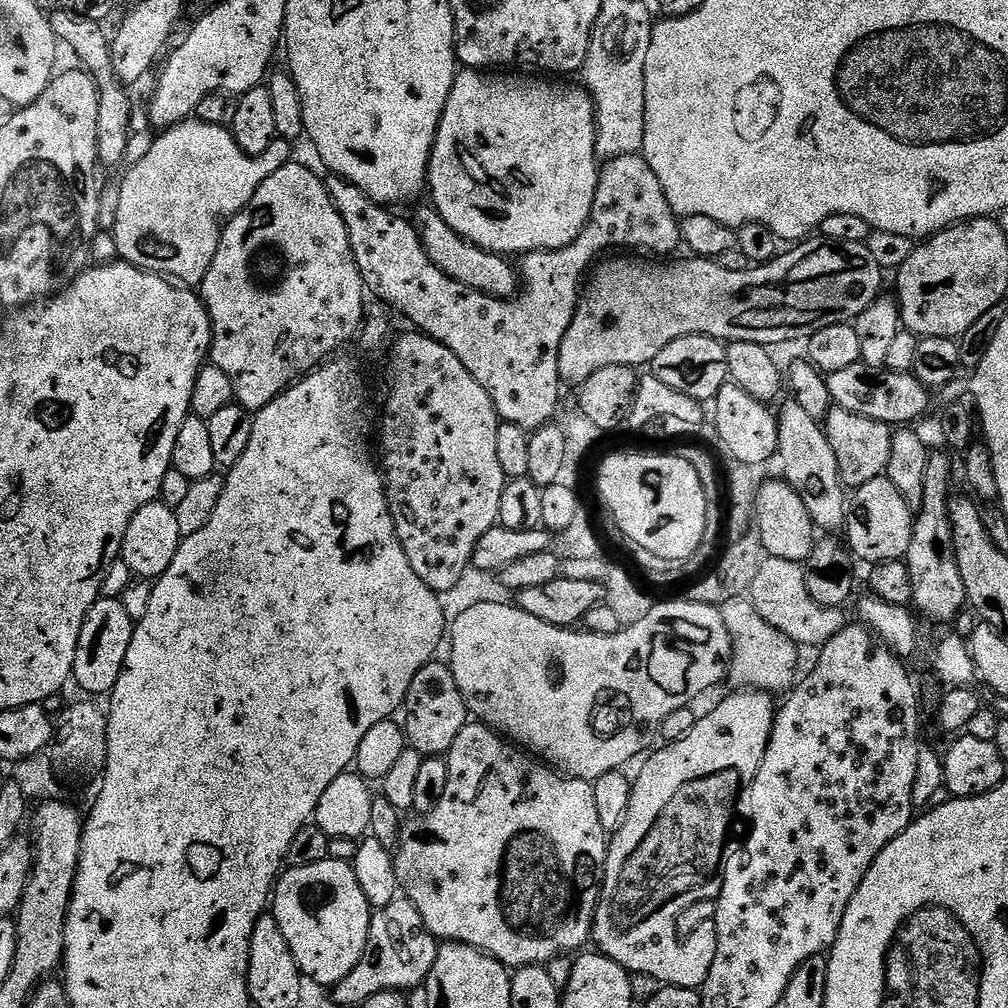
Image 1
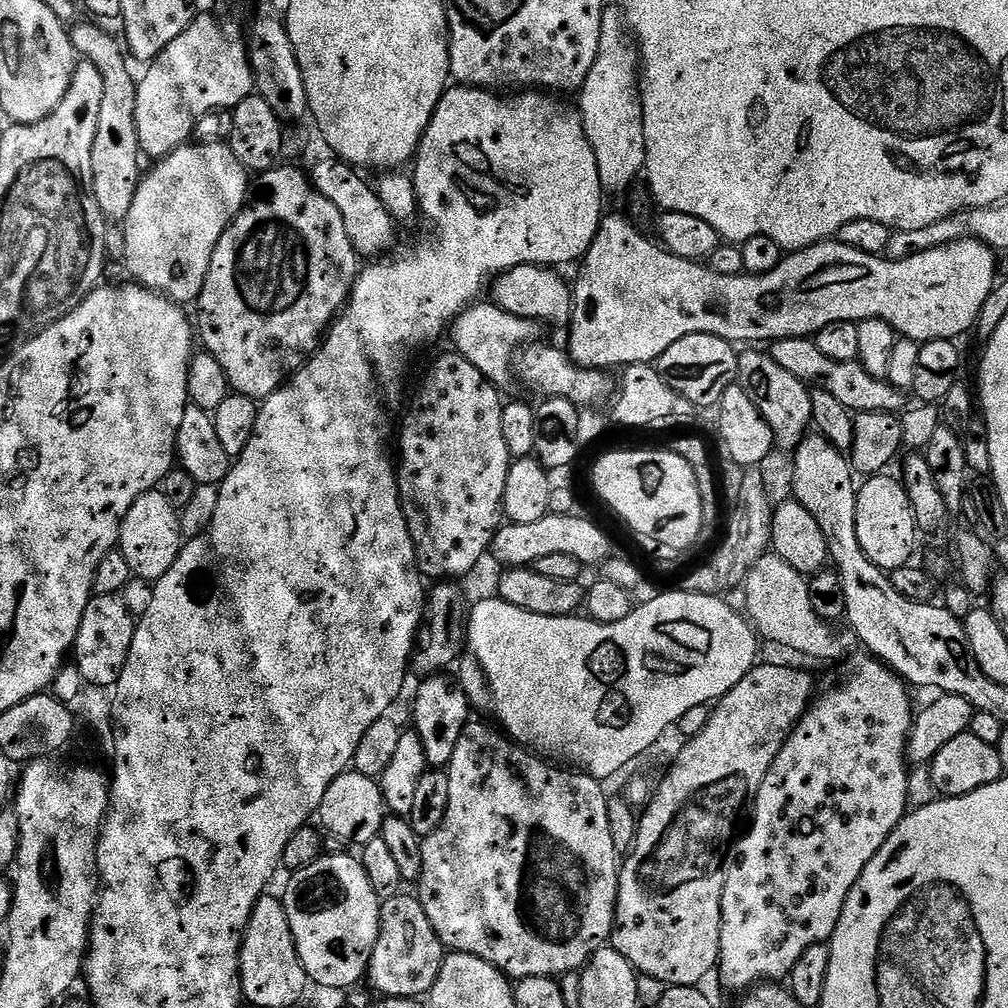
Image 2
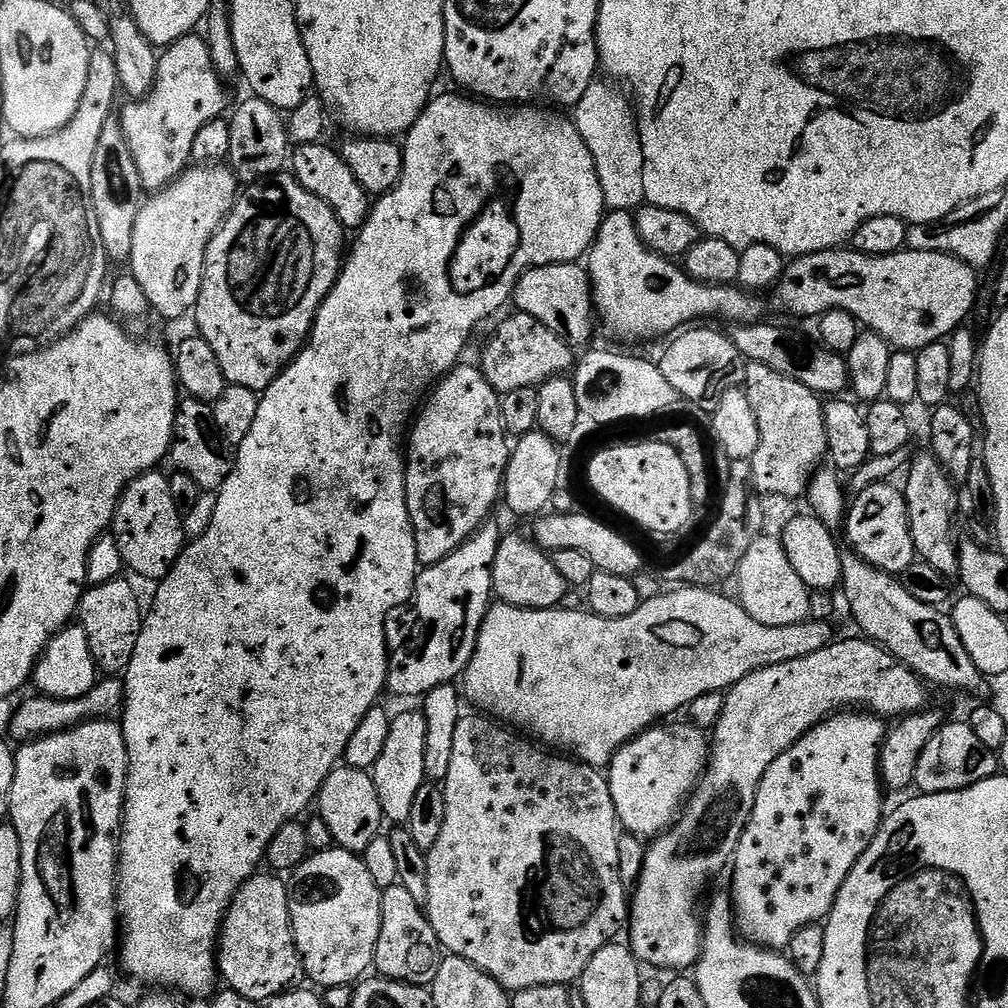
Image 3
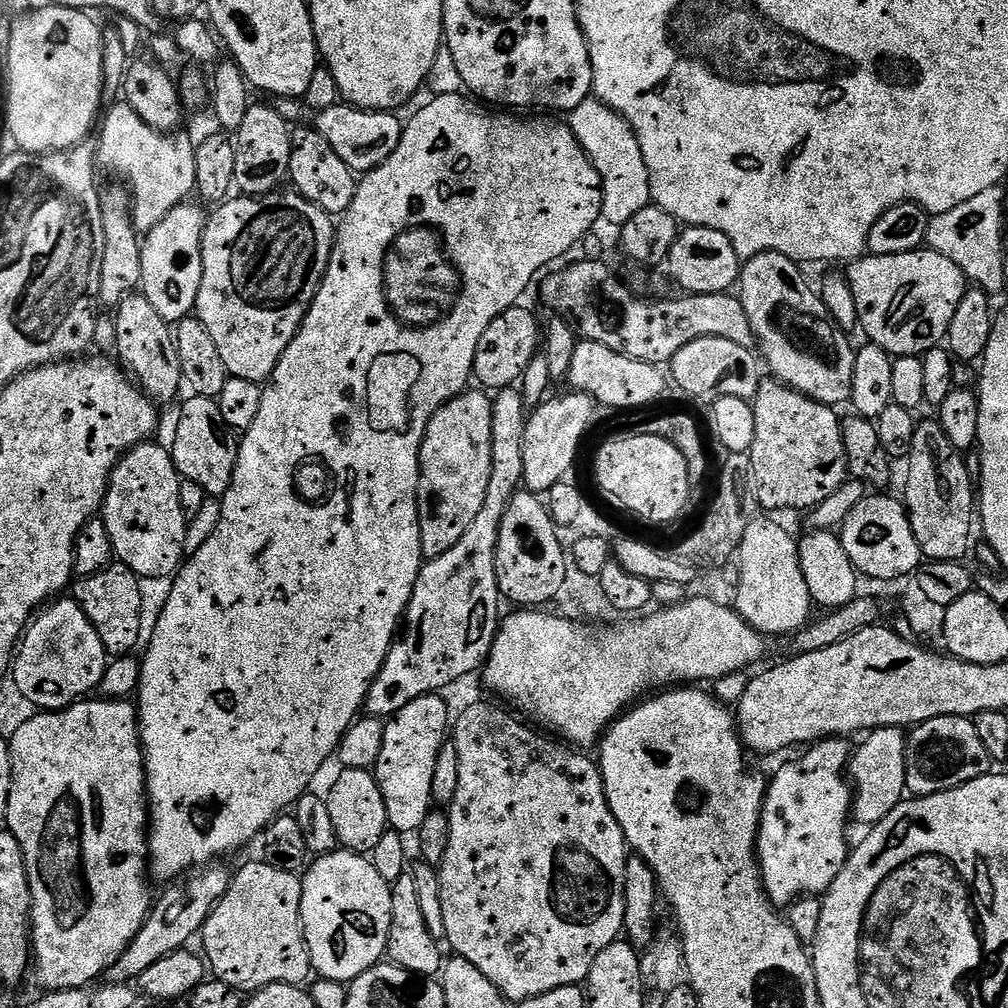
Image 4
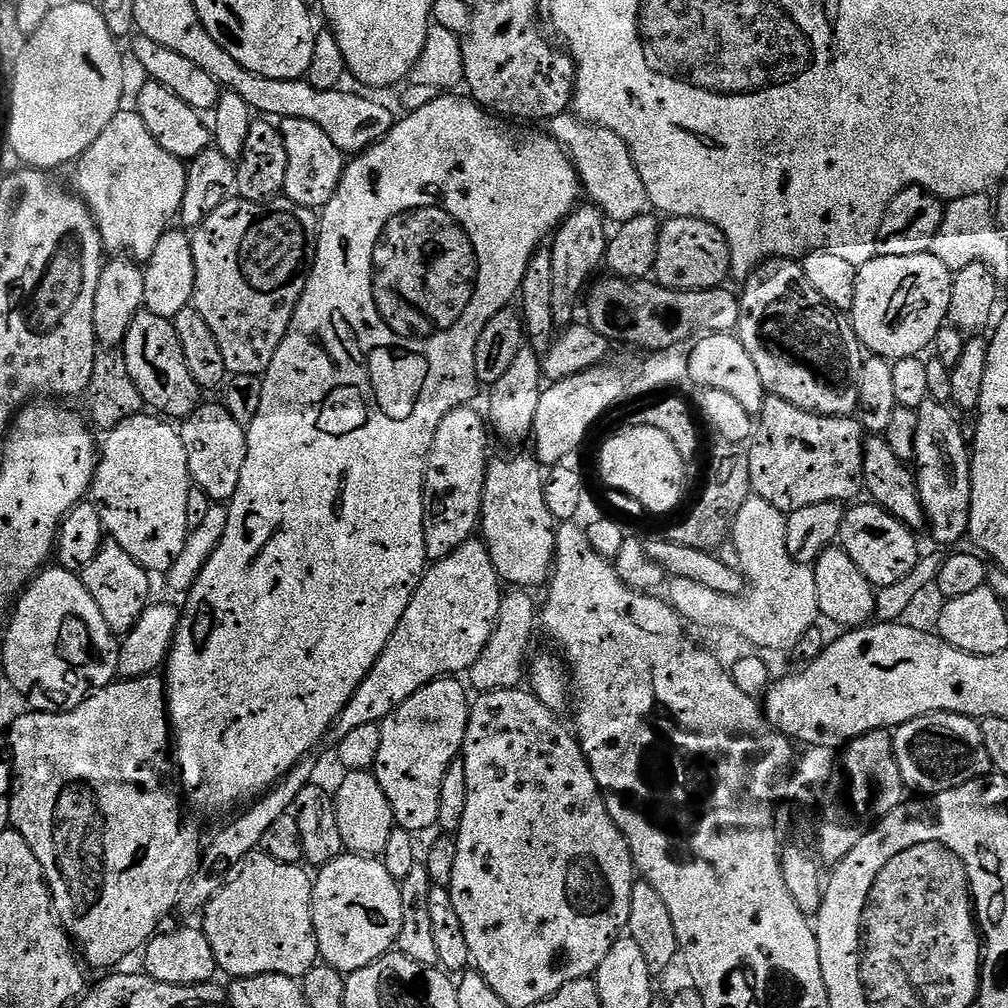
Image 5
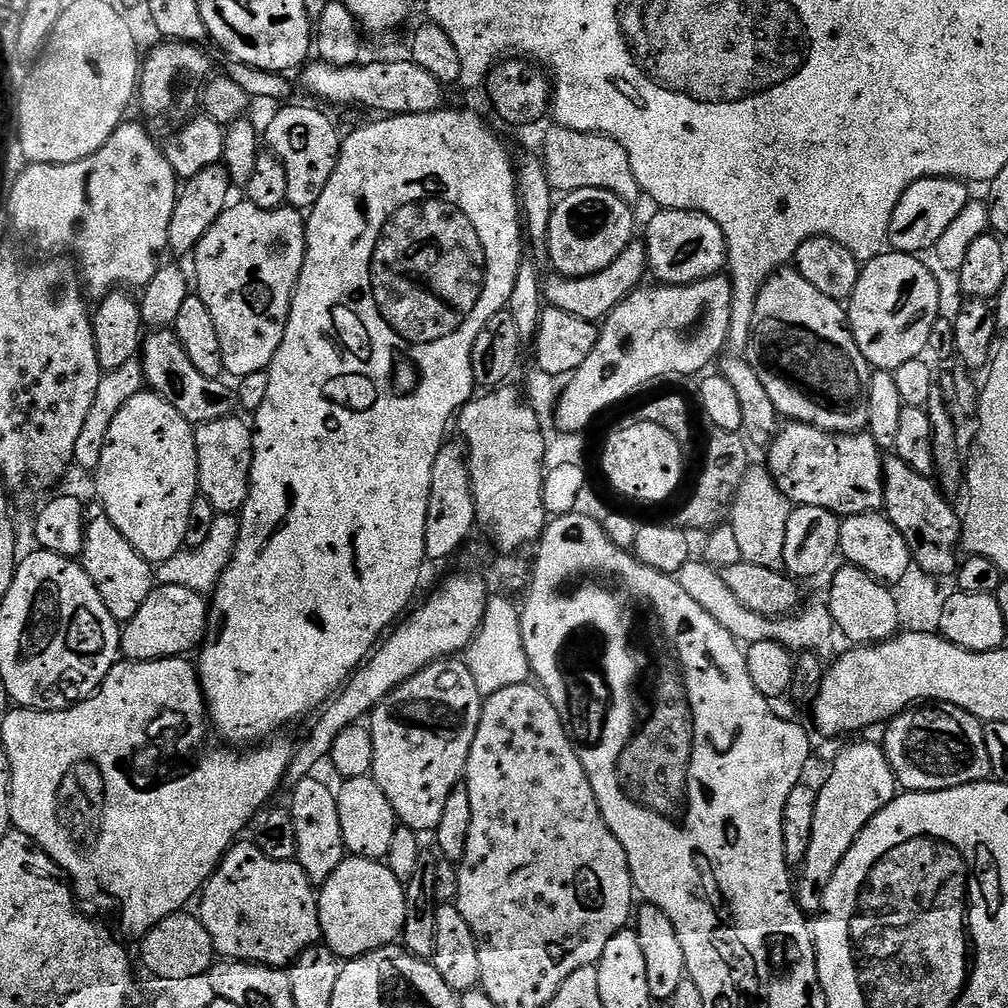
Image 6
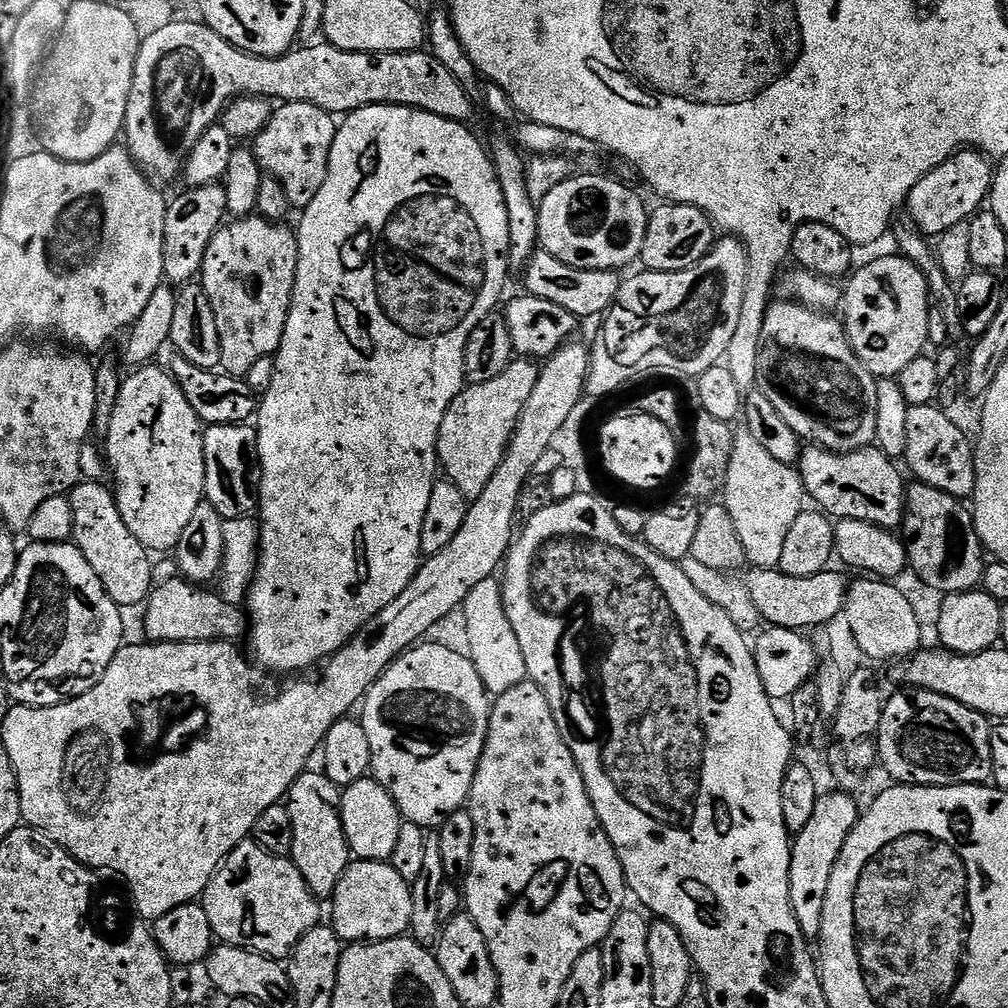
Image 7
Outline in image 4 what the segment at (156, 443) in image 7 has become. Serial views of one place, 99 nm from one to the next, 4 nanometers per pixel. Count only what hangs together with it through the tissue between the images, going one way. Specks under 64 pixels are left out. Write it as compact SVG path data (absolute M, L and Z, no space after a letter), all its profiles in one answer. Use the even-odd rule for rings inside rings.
M142 443L124 454L108 480L108 493L104 495L102 509L102 519L110 534L115 559L125 564L130 570L134 570L134 574L145 581L160 580L163 576L172 578L180 571L186 559L184 547L189 525L189 517L185 516L182 510L180 472L172 460L171 451L165 445L163 448L156 443Z

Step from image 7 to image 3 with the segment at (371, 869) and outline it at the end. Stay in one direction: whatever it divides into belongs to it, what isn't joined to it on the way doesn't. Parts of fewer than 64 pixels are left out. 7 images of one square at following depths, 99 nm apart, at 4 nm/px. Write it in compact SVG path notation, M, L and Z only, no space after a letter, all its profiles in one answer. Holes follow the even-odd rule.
M333 846L330 850L326 850L325 852L312 852L308 859L296 869L290 880L290 895L288 901L290 902L290 914L292 915L294 938L296 939L296 945L300 951L300 956L304 959L304 971L309 981L312 979L314 983L321 984L320 988L324 990L332 987L342 987L344 985L352 986L365 975L363 972L366 971L367 968L371 969L373 967L376 959L378 936L382 930L381 895L382 889L374 882L374 878L370 878L370 870L366 870L363 859L361 859L357 853L348 852L346 849L339 846Z

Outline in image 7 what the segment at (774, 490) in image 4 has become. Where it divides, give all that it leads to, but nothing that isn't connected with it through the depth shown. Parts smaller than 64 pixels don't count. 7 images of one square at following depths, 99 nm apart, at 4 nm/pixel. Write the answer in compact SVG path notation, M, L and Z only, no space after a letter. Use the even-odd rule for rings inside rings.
M812 446L801 455L798 471L805 493L811 499L813 496L829 517L837 521L870 522L880 528L896 530L906 520L906 480L900 477L896 464L897 461L878 446L839 454Z

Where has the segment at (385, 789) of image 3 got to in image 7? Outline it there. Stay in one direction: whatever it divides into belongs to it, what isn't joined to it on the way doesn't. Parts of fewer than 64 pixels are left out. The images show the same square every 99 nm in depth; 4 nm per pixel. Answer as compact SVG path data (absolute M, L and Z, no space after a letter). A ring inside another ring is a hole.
M421 642L408 649L376 679L362 701L362 723L366 738L370 738L371 775L387 790L390 798L394 798L407 823L436 830L467 805L474 774L486 746L492 704L478 670L463 651L428 643Z

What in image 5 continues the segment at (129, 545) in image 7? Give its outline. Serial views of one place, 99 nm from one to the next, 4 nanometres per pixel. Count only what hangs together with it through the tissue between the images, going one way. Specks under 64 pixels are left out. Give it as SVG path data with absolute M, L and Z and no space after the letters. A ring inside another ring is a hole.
M105 539L98 558L94 558L94 562L90 562L90 566L86 566L83 572L79 573L79 577L86 590L90 590L90 598L98 602L98 610L102 610L106 626L110 626L114 633L129 632L149 606L148 595L152 592L153 577L147 568L134 562L134 558L130 558L130 554L126 554L126 550L122 550L116 540Z

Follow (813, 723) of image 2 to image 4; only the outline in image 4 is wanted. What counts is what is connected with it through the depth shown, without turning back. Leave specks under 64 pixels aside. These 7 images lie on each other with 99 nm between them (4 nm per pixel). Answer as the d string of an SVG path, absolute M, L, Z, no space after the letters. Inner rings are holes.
M844 738L818 740L805 751L808 753L801 760L782 765L776 777L771 777L760 815L760 833L756 835L756 858L760 862L760 880L764 883L764 892L777 909L787 909L789 904L805 896L823 897L848 861L848 820L850 824L854 799L846 775L854 748L848 743Z

